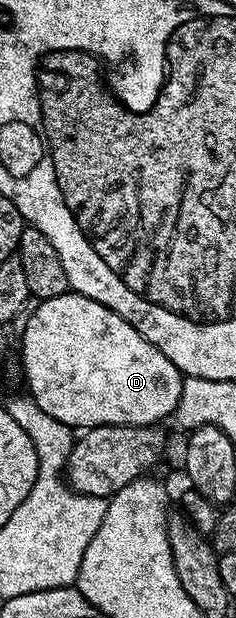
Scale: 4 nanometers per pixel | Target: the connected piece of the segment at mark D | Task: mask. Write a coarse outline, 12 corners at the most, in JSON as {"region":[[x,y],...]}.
{"region":[[70,290],[23,328],[26,391],[72,430],[158,425],[183,373]]}

